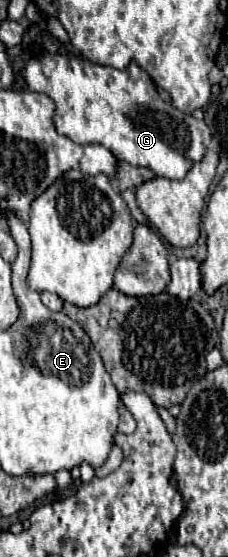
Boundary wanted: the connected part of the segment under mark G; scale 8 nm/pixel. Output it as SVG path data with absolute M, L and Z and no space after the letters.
M47 54L31 58L23 70L23 76L33 92L45 92L57 104L55 128L59 134L65 134L77 144L101 144L107 150L111 150L119 160L129 162L133 166L151 168L157 176L171 180L185 178L191 166L203 160L211 142L209 126L203 120L195 120L191 114L183 114L165 100L161 100L149 74L143 72L135 62L131 62L125 70L119 72L109 66L99 66L89 60L81 60L75 54Z

